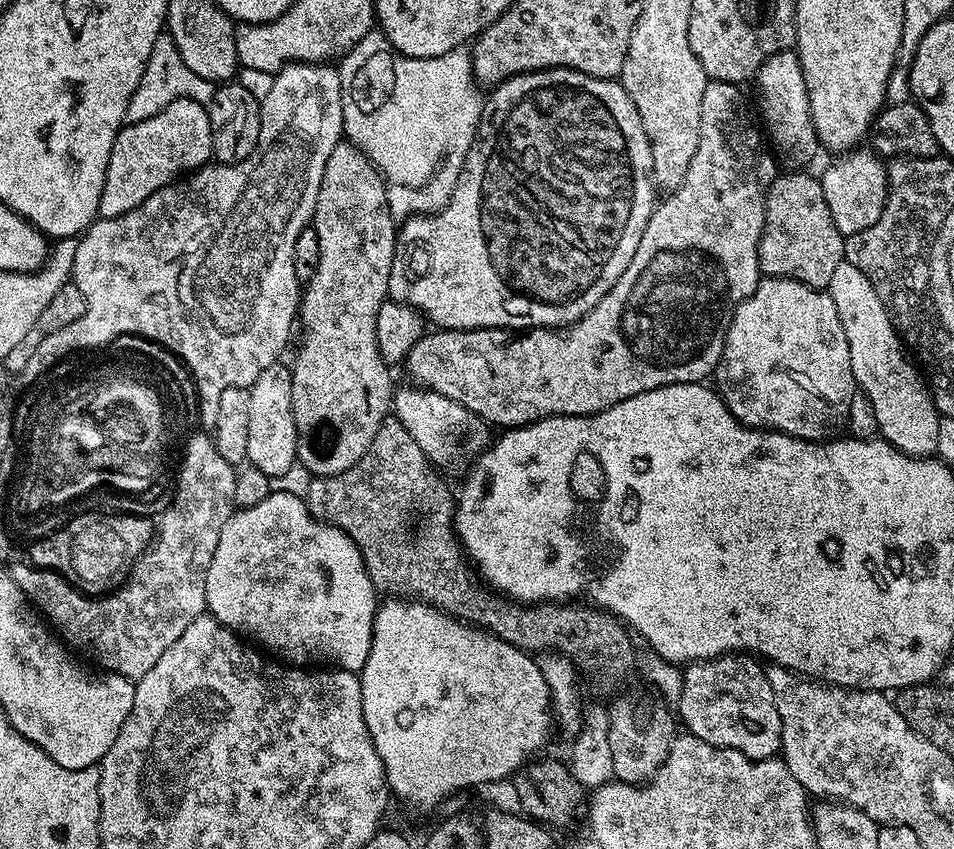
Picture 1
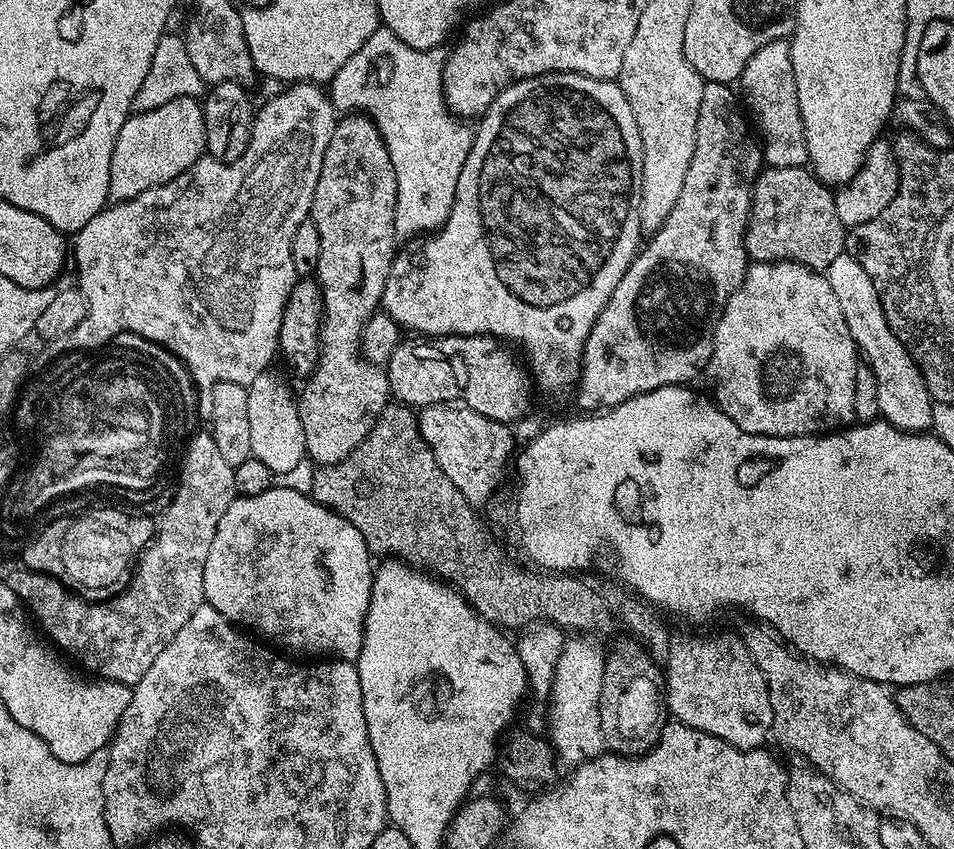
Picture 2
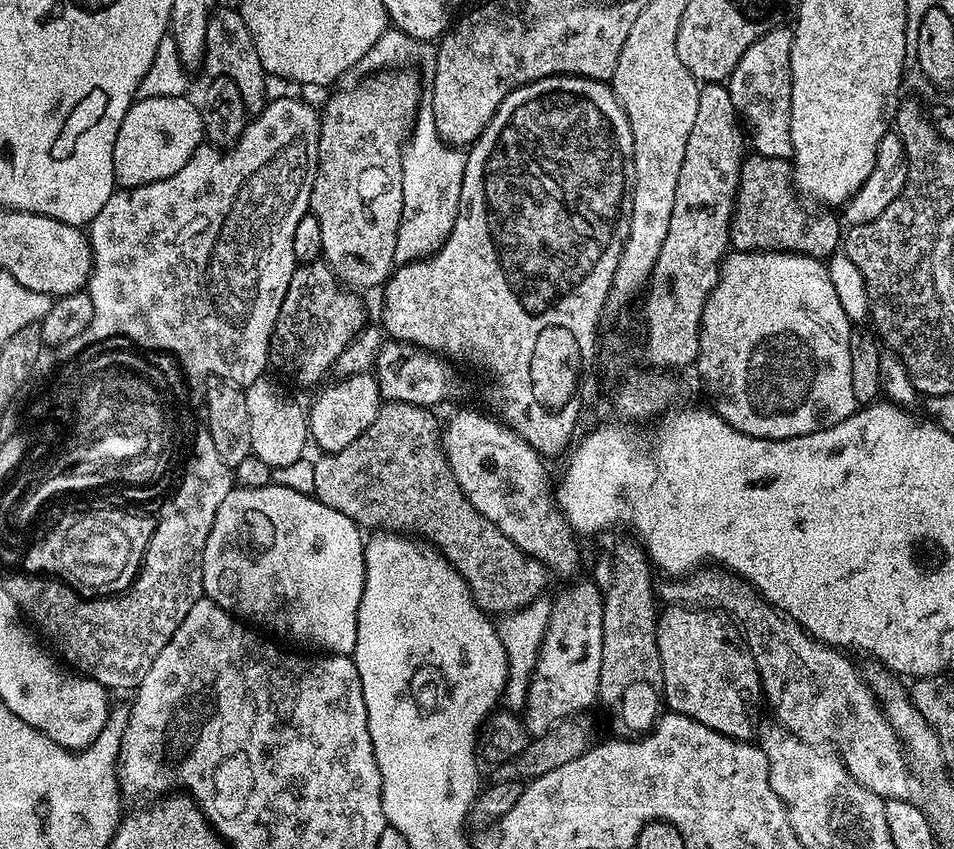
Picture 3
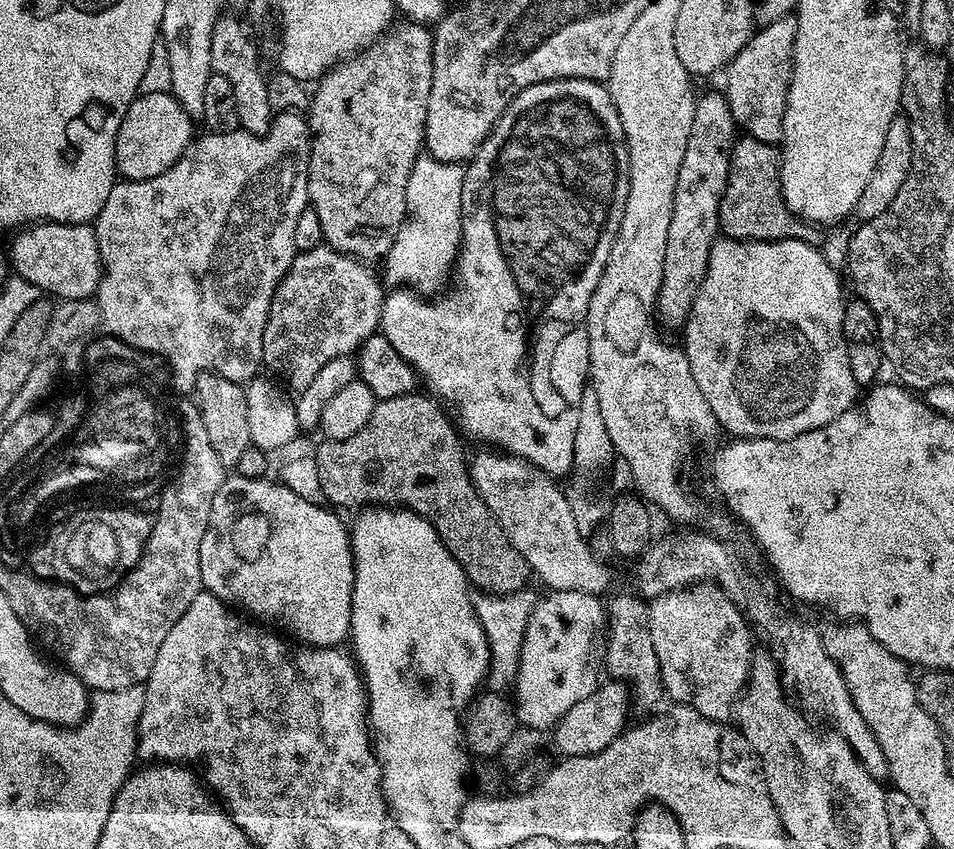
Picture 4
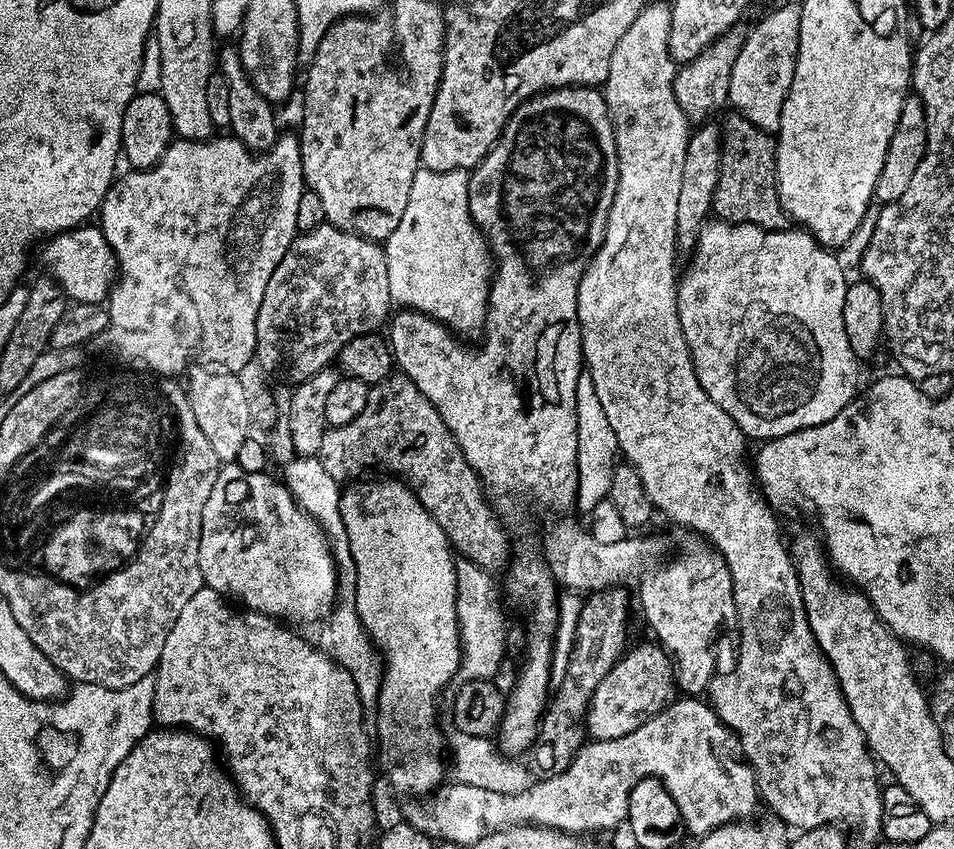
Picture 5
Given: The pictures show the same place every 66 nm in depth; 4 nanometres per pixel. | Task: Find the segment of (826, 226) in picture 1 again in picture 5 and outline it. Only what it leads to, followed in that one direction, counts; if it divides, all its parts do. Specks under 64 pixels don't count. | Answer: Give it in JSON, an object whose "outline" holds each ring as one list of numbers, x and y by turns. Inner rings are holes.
{"outline":[[731,114,722,120,720,129,720,173,718,186,714,190,712,212,715,219,725,220,727,224,753,224,771,232,778,232,789,227,790,221,776,189,776,141,773,133,763,132,739,114]]}

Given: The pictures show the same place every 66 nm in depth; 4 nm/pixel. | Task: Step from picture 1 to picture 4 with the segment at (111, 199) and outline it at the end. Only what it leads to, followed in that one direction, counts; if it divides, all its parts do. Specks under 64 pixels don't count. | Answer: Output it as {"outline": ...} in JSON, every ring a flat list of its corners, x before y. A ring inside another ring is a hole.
{"outline":[[171,91,160,93,139,93,131,102,122,118,122,126,118,126,118,138,116,139,116,171,126,180,145,180,146,178,158,178,186,150,186,146,192,143,194,131,192,132,193,117,182,110,182,106,172,97]]}

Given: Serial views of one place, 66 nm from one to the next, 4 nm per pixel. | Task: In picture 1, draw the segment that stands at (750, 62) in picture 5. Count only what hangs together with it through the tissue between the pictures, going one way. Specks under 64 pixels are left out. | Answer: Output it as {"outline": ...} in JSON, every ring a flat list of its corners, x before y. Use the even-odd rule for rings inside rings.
{"outline":[[795,51,779,52,769,58,756,71,755,84,757,90,760,91,760,116,764,119,762,128,775,155,781,161,784,159,788,166,796,170,808,166,804,164,810,163,819,152,822,152,822,145,814,130,814,118,810,114,806,78,802,74,802,66]]}

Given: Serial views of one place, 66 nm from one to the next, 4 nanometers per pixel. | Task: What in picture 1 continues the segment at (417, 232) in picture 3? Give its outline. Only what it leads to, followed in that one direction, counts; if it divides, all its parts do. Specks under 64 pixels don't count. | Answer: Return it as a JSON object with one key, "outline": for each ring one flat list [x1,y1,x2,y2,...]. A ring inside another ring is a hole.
{"outline":[[461,46,441,56,426,58,426,60,428,64,420,64,420,104,380,104,380,108,372,108,372,116,368,116,368,112,360,112,360,108,352,108,352,112,356,112,356,116,360,116,360,120,372,120,372,128,356,128,356,132,351,132,347,139,350,141,353,136,356,136,356,139,351,143,368,153,372,157,372,163,380,169,380,175,383,176,384,184,388,187,386,190,388,209,392,219,397,222,403,222,410,216,439,214,450,202,450,194,454,194,454,186,464,169,466,154,472,149,472,144,476,140,476,128,480,125,480,116,484,112,486,98,484,94,480,95,479,90,481,91,481,89,478,87,478,81,472,72,472,57,467,47]]}

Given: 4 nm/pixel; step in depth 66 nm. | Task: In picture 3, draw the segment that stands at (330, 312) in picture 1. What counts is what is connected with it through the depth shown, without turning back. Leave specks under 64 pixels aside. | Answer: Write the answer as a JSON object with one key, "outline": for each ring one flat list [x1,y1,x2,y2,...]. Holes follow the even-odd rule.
{"outline":[[384,70,379,74,369,75,361,79,357,88,344,88,336,92,320,112,320,137,318,138,318,162,316,163,316,177,310,194,308,207,310,213,318,220,319,229,322,230,322,260,331,268,337,280,348,290,361,290,360,288,379,289,384,281,392,275,396,264,396,239,398,238,398,226,402,218,402,158,404,157,404,145,406,134,411,133,417,112,422,107,420,101,420,84,416,77,407,76,404,70],[375,375,346,376,335,381,329,388,319,389,320,397,307,409,308,434,311,443,320,447,321,453,337,452,342,446,350,446,366,426,374,422,382,403,380,384]]}

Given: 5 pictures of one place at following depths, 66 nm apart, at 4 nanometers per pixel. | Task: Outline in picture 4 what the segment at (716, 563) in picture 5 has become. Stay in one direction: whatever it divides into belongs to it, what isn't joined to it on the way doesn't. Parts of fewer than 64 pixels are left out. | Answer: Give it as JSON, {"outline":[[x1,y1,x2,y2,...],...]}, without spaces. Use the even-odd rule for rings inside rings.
{"outline":[[701,582,699,584,692,584,689,588,676,588,672,592,664,592,660,596,655,597,648,604,648,617,650,618,650,639,654,641,654,654,658,654,660,680,664,683,667,699,672,704,690,706,694,710,698,710,698,714,702,714,711,720,719,720,721,722,731,721,734,716,734,705,747,685,748,673,752,670,754,659,754,651,752,652,752,636,754,637,754,632,740,607,720,589,718,584]]}

